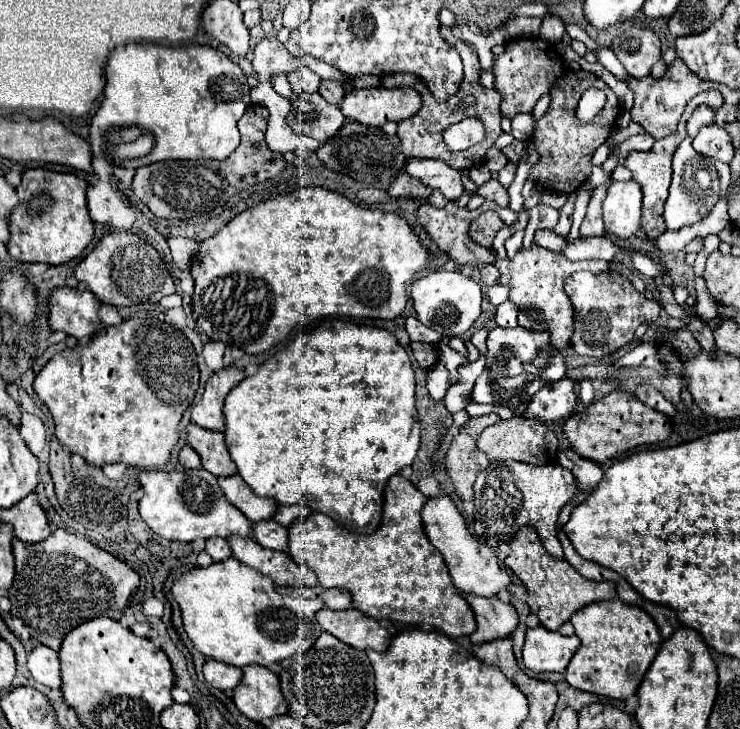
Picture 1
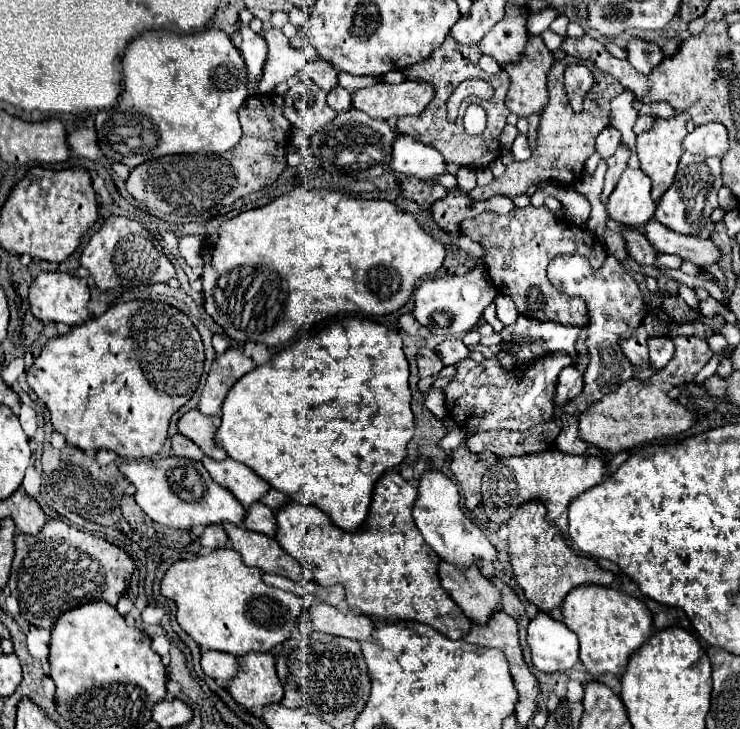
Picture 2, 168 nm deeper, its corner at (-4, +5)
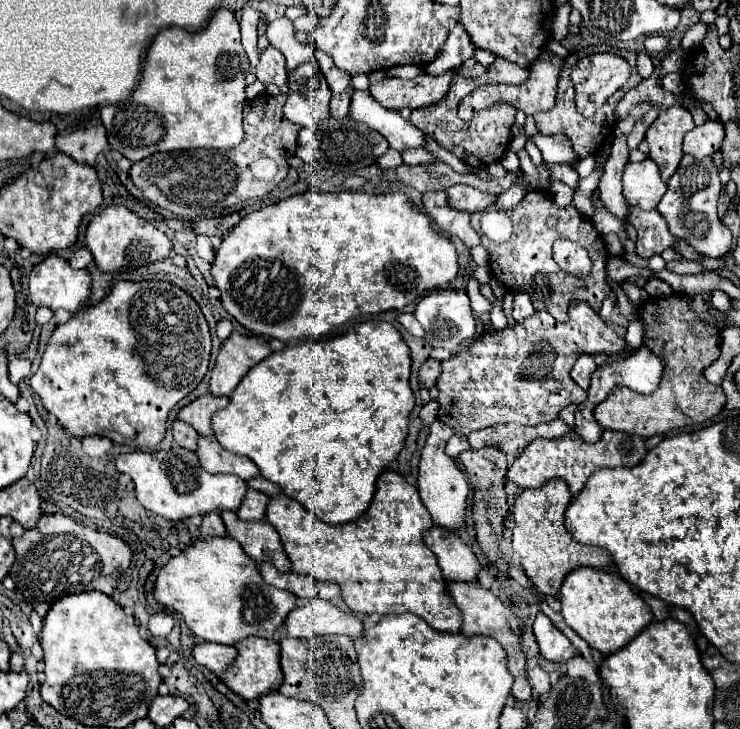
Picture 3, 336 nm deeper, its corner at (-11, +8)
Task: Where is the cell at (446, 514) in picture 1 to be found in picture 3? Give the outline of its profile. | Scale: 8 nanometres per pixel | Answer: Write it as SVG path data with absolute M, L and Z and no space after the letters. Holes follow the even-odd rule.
M435 420L431 424L431 432L427 438L427 444L421 452L421 462L419 462L419 496L423 506L429 510L433 524L451 530L451 532L461 532L467 522L465 522L465 512L467 512L467 494L469 494L469 484L465 474L459 470L453 458L445 454L445 444L453 436L453 426Z

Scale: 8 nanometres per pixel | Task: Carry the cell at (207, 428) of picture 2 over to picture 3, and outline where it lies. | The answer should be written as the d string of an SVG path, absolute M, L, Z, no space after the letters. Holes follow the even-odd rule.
M205 392L203 396L199 396L197 400L193 400L191 404L187 404L177 418L189 426L193 426L201 436L213 436L211 430L211 418L215 412L223 410L229 404L229 398L215 398L209 392Z

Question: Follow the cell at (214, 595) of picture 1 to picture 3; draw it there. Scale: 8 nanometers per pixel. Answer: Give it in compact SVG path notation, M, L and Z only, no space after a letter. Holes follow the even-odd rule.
M229 536L197 540L185 552L171 558L157 576L153 596L163 606L177 610L199 640L217 644L237 644L247 636L271 640L289 612L297 608L297 598L263 582L259 564Z

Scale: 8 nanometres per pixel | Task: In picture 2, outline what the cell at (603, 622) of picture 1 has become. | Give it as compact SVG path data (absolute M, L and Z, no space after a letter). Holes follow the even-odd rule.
M580 585L564 597L560 611L564 625L578 635L580 661L594 679L604 673L620 677L626 669L630 653L644 645L652 635L652 615L648 607L640 599L614 587Z

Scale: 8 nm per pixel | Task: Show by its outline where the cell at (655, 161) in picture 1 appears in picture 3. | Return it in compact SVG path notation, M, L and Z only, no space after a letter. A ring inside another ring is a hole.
M671 106L671 108L659 112L657 120L649 126L649 130L645 134L645 138L649 142L649 158L659 166L663 182L667 182L673 176L673 172L677 170L677 166L679 166L679 162L681 162L681 158L685 154L683 152L683 136L691 128L693 128L693 118L683 106Z

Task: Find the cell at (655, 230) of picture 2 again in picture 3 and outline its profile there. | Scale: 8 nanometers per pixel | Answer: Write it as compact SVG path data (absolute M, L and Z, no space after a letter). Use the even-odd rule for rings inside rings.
M629 208L629 222L637 230L637 254L643 258L651 258L653 254L661 254L665 248L671 248L679 238L667 232L667 222L655 210L639 210Z

